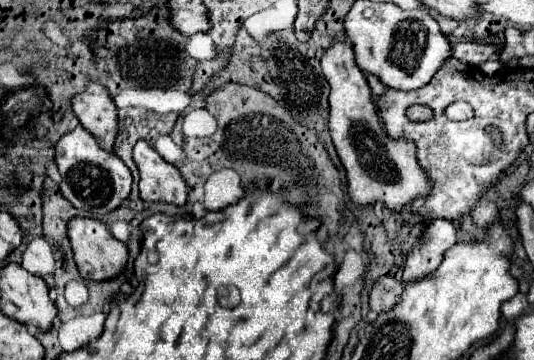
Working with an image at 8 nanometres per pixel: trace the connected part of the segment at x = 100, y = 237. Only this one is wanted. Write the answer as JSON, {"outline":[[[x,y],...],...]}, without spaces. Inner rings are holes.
{"outline":[[[73,218],[69,222],[69,238],[73,242],[73,252],[75,252],[75,262],[79,268],[79,274],[85,280],[111,280],[115,276],[119,276],[121,272],[125,272],[127,268],[127,258],[129,258],[129,250],[125,242],[119,242],[109,228],[93,218]]]}

